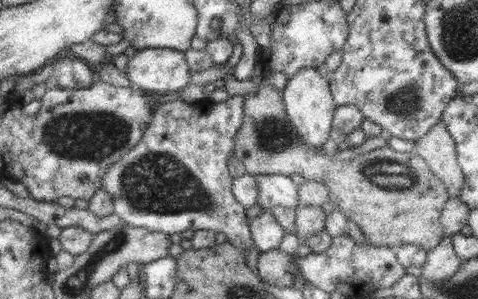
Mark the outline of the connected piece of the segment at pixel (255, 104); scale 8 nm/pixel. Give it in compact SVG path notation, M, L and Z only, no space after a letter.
M263 84L242 97L241 124L233 136L233 153L247 173L299 174L303 181L322 182L328 190L328 201L335 204L334 210L340 210L346 220L358 226L365 240L374 246L393 249L414 244L428 251L441 242L444 234L440 214L449 196L420 156L385 146L342 161L338 151L327 156L321 146L301 144L285 114L281 92L273 86Z

